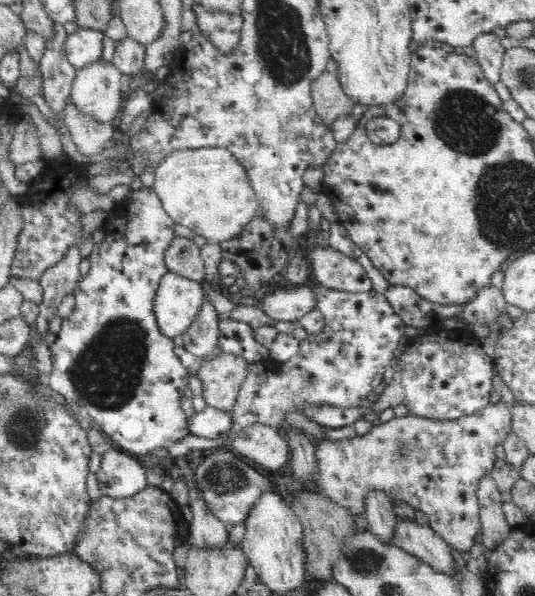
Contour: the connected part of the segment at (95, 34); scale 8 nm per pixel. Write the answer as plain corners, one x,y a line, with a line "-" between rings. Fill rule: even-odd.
79,28
67,36
65,52
75,69
81,69
103,59
105,34
102,31

